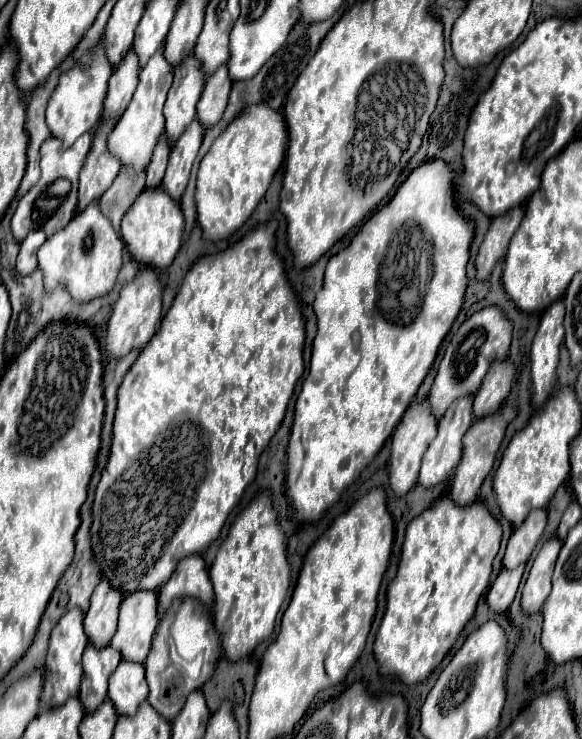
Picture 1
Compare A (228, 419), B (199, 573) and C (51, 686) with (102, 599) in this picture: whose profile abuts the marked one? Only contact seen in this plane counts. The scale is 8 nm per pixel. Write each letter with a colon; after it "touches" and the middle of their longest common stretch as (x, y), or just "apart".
A: touches (113, 586)
B: apart
C: touches (84, 628)

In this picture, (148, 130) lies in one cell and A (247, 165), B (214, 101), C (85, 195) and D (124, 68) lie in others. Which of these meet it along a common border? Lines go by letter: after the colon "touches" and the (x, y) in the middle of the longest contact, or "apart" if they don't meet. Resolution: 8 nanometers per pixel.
A: apart
B: apart
C: touches (107, 145)
D: touches (133, 93)

